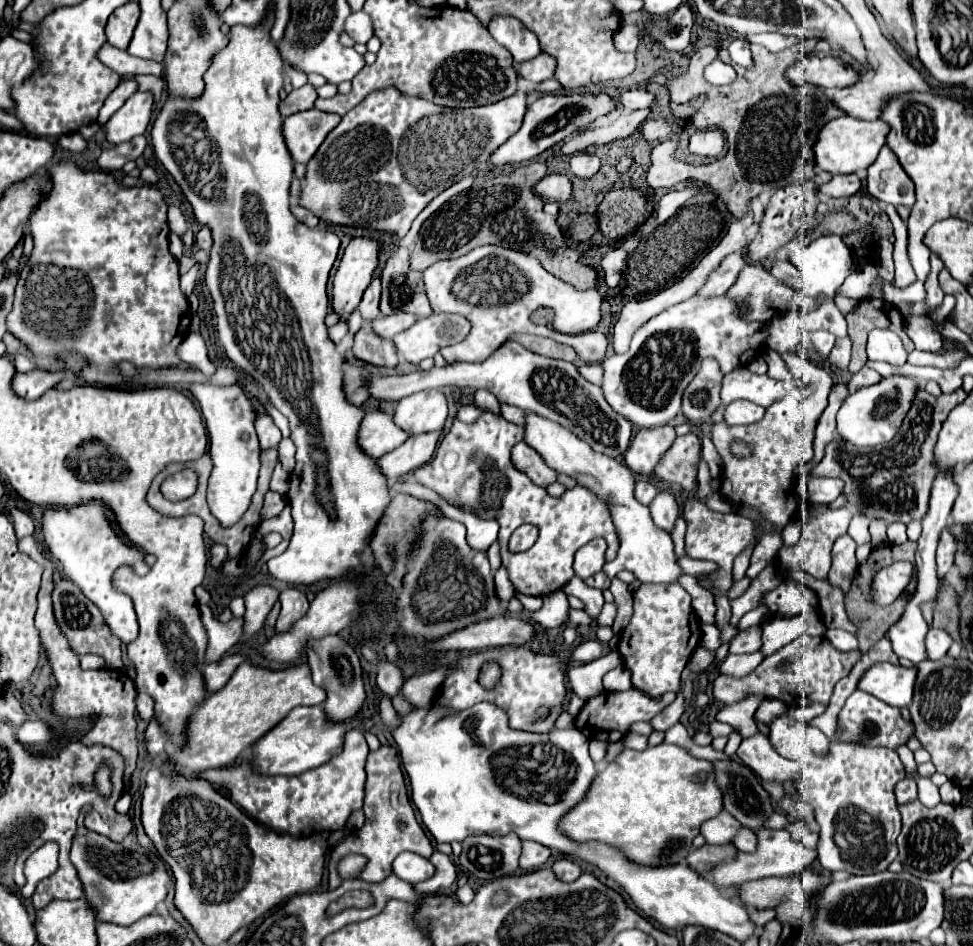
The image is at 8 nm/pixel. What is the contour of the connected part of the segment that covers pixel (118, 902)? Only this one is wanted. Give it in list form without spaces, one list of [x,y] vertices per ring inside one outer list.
[[[81,825],[73,837],[69,859],[79,873],[83,895],[87,905],[95,911],[97,921],[131,925],[141,917],[151,915],[157,903],[161,903],[167,895],[169,873],[163,859],[157,853],[143,849],[139,843],[125,847],[123,843],[115,843],[105,835],[89,831]]]

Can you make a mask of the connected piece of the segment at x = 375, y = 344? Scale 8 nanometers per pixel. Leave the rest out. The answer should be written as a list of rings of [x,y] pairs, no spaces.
[[[365,325],[355,335],[353,355],[355,355],[355,359],[375,365],[375,367],[397,367],[397,363],[399,363],[391,341],[383,341],[381,337],[375,337],[375,333],[371,333],[369,325]]]

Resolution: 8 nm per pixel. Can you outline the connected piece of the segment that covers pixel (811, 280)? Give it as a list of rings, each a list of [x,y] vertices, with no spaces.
[[[797,231],[797,235],[787,245],[788,259],[779,261],[789,261],[795,265],[795,269],[799,269],[799,277],[801,277],[801,293],[807,297],[815,297],[817,293],[827,293],[827,295],[835,295],[835,289],[839,289],[843,285],[843,281],[857,269],[855,257],[851,253],[851,249],[843,243],[841,237],[837,235],[825,235],[808,243],[808,232],[802,233]]]

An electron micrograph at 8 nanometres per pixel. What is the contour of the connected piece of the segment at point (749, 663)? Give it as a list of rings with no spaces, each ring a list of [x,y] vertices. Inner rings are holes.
[[[759,651],[751,655],[727,655],[725,661],[719,665],[719,673],[729,677],[743,677],[751,673],[753,667],[757,667],[761,661],[763,661],[763,655]]]

